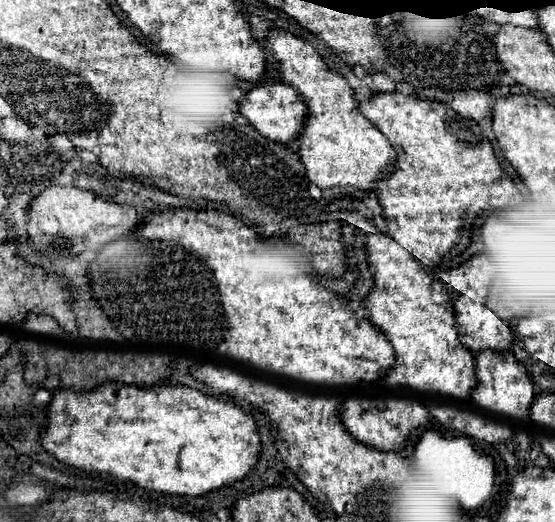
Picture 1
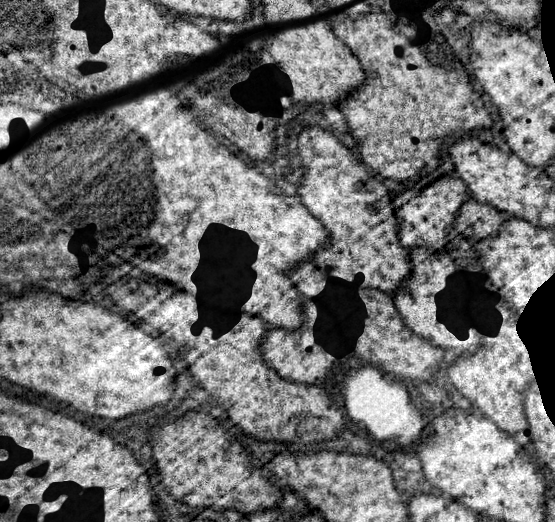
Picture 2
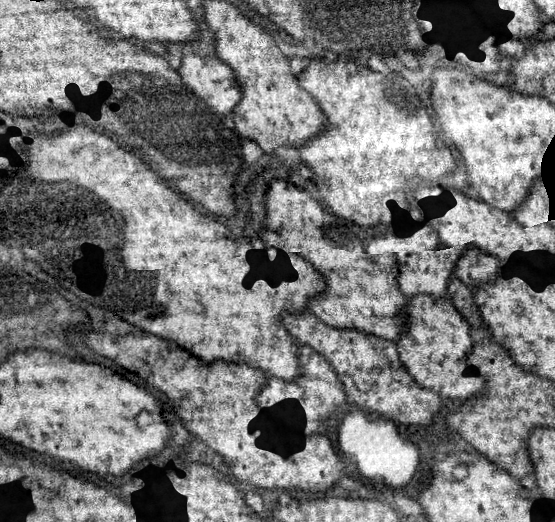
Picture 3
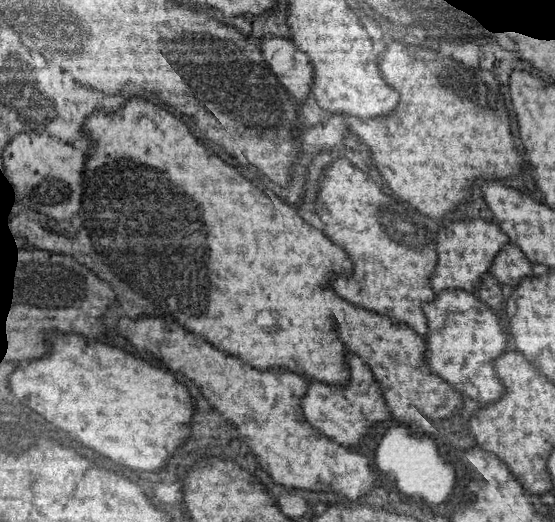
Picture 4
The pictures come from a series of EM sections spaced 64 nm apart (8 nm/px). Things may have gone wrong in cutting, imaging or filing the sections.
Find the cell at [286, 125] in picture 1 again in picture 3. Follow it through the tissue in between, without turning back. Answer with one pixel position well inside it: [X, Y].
[212, 80]

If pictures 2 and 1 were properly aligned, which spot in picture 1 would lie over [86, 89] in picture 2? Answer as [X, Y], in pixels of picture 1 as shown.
[122, 168]

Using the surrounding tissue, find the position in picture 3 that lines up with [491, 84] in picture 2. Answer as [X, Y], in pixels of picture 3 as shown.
[465, 134]

